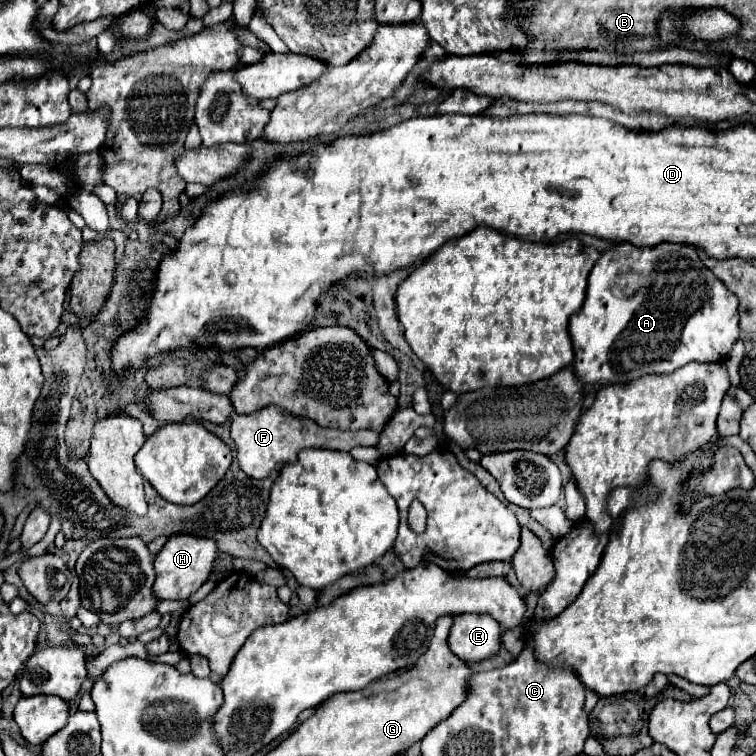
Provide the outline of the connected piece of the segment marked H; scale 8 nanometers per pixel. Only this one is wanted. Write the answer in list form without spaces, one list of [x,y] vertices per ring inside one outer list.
[[[173,535],[165,543],[165,547],[155,555],[155,583],[153,583],[153,595],[163,599],[187,599],[193,595],[207,579],[213,567],[213,561],[217,557],[217,545],[213,539],[197,539],[195,535]]]

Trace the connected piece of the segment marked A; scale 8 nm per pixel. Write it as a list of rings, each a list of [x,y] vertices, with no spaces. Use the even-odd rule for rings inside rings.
[[[619,243],[619,245],[613,245],[611,249],[607,249],[605,253],[601,253],[599,261],[595,263],[595,267],[591,269],[591,275],[589,275],[589,285],[587,285],[587,295],[585,295],[585,301],[581,305],[581,309],[571,315],[569,319],[569,335],[571,335],[571,341],[573,341],[573,349],[575,349],[575,363],[573,363],[573,369],[577,373],[577,377],[583,381],[583,383],[597,383],[597,381],[617,381],[619,377],[627,377],[627,381],[633,381],[633,379],[639,379],[643,375],[649,375],[649,373],[657,373],[657,375],[667,375],[667,373],[673,373],[675,369],[691,363],[691,361],[699,361],[699,363],[719,363],[727,357],[727,353],[731,351],[733,343],[739,339],[739,311],[737,311],[737,297],[705,267],[705,263],[701,263],[699,255],[697,255],[697,249],[691,247],[691,245],[679,245],[679,243],[661,243],[657,247],[633,247],[629,243]],[[621,269],[635,269],[639,271],[645,279],[649,277],[649,283],[645,291],[639,291],[635,297],[617,297],[613,293],[613,279],[615,275],[621,271]]]

